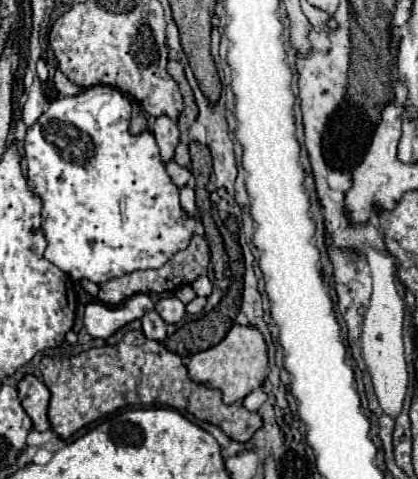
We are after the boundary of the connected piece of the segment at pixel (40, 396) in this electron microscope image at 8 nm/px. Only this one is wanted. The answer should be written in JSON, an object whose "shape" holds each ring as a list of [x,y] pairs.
{"shape":[[[25,375],[17,385],[17,393],[19,393],[21,405],[25,407],[25,413],[33,421],[33,429],[37,431],[51,429],[49,417],[47,417],[49,389],[35,375]]]}

